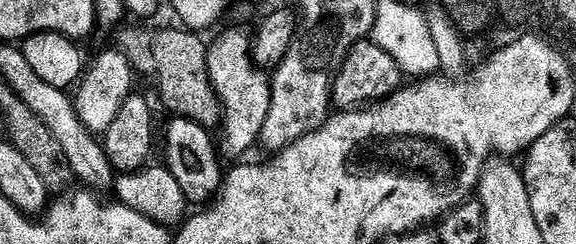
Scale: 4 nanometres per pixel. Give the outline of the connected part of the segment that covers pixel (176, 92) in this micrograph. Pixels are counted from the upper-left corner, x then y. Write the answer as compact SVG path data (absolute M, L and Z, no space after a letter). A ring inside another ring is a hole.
M122 27L120 31L117 33L121 32L117 36L117 40L119 43L119 48L120 51L125 53L125 57L130 60L130 62L133 63L133 71L134 73L141 74L141 72L146 72L147 75L153 76L153 80L155 83L157 83L157 92L159 95L161 95L161 100L163 103L166 104L167 107L169 108L174 108L176 115L178 117L184 118L186 120L193 120L196 122L196 124L201 124L207 129L213 130L218 127L222 123L223 120L223 109L221 107L221 99L217 97L217 91L213 89L213 83L210 82L209 80L209 71L207 70L207 44L206 41L201 41L196 31L193 30L182 30L180 27L177 28L169 28L166 30L166 32L157 32L152 36L151 33L149 32L144 32L143 29L141 28L125 28Z

